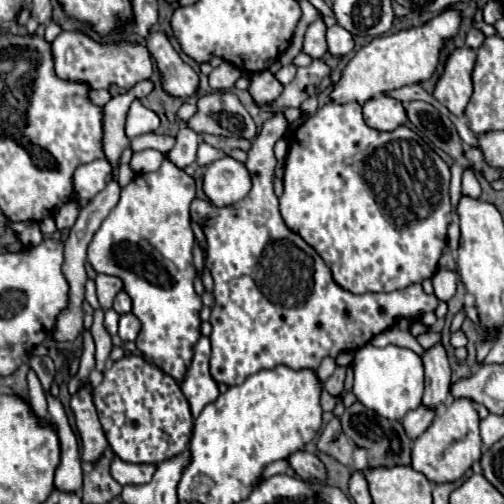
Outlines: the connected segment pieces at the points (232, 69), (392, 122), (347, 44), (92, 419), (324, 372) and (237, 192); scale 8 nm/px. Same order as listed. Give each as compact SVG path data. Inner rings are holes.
M222 61L216 69L212 69L212 73L208 75L210 77L210 87L214 89L214 91L228 91L228 89L232 89L234 87L234 83L236 83L236 79L242 75L242 71L236 67L236 65L232 65L232 63L228 63L228 61Z
M388 95L372 97L372 101L366 101L362 105L362 111L366 125L378 131L394 131L396 127L406 123L406 111L402 103Z
M340 25L328 27L326 43L328 43L328 53L332 53L334 57L342 57L342 55L350 53L354 47L352 35L346 29L340 29Z
M82 385L76 395L72 395L72 411L76 417L76 427L82 437L82 459L96 461L102 457L108 441L104 429L98 421L98 413L92 399L92 387Z
M324 357L324 359L322 359L322 363L320 363L320 367L318 367L320 381L326 381L326 379L334 373L334 369L336 369L336 361L334 361L332 357Z
M222 157L206 167L202 189L214 207L228 207L242 201L252 187L250 173L244 163Z

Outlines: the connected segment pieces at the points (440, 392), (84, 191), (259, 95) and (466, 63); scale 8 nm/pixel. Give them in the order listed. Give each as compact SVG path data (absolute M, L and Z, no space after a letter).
M442 343L432 345L422 355L424 375L426 375L426 389L424 389L424 405L440 409L448 403L448 389L450 389L450 363Z
M96 159L92 163L80 165L74 173L76 197L92 199L108 185L108 181L112 181L112 165L108 159Z
M264 69L252 75L248 91L256 103L272 103L282 93L282 83L268 69Z
M458 47L444 63L444 71L434 87L434 97L456 117L464 115L464 105L472 95L472 67L476 51L470 47Z

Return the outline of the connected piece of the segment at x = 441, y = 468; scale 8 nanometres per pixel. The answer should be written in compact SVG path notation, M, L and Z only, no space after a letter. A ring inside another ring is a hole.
M454 399L446 409L442 409L430 427L414 439L412 445L412 467L426 475L434 483L446 483L460 479L474 461L480 459L482 439L478 431L480 417L470 399Z

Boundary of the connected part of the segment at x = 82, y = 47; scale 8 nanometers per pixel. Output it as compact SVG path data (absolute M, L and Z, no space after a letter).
M62 31L52 41L52 55L56 63L56 75L60 79L84 81L92 89L110 89L110 85L118 85L124 91L130 91L138 81L150 79L154 65L150 59L150 51L142 43L134 41L112 41L102 43L84 31Z

